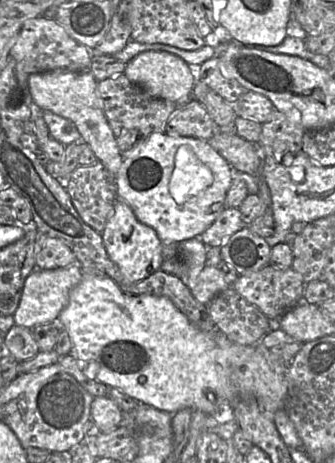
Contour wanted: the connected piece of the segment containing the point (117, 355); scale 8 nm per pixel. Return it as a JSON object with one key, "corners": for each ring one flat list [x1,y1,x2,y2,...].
{"corners":[[83,273,56,323,68,332,72,341,69,355,77,360,85,375,156,409,175,414,190,408,220,418,232,416,232,409,240,397,253,398,261,410,271,416,285,408,287,373,276,372,256,345,217,347,166,296,131,295,108,276,95,277]]}

